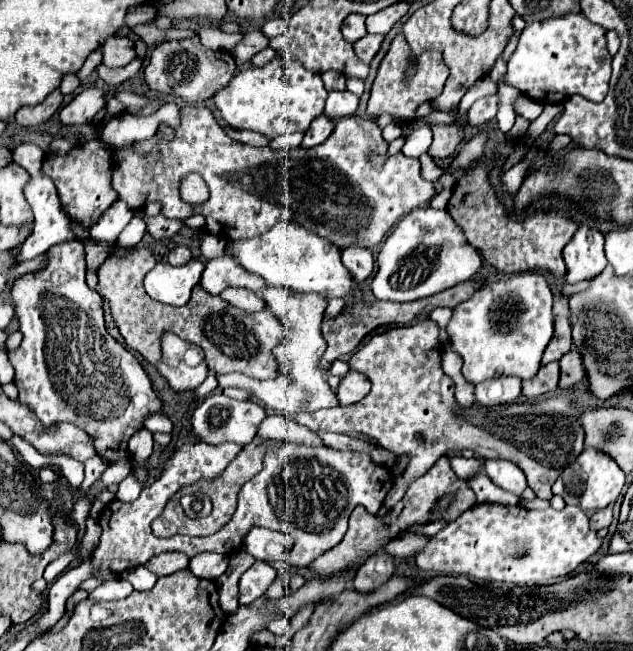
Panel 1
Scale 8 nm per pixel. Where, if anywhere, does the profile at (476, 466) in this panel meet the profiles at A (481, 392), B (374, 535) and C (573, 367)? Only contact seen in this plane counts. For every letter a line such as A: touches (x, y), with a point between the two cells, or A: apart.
A: apart
B: touches (455, 472)
C: apart

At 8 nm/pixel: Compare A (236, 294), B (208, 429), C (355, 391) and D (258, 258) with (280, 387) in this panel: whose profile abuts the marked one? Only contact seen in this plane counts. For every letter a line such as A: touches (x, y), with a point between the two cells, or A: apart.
A: touches (263, 300)
B: touches (260, 403)
C: touches (336, 397)
D: touches (298, 291)

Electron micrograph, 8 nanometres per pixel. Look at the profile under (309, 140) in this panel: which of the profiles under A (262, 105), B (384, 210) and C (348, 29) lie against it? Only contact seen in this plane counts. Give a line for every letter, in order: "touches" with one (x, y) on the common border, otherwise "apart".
A: touches (313, 120)
B: touches (322, 141)
C: apart

